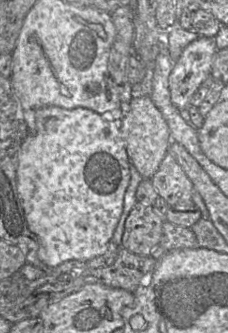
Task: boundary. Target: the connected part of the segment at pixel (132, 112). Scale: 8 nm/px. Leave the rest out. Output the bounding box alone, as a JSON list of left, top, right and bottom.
[120,96,172,179]

